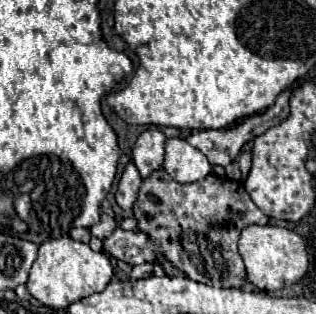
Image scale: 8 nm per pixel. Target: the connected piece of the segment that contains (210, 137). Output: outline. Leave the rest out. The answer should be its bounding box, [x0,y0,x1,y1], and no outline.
[187,89,293,167]

